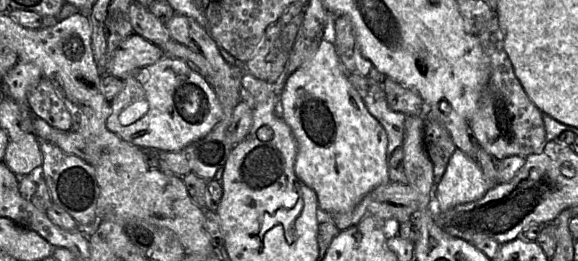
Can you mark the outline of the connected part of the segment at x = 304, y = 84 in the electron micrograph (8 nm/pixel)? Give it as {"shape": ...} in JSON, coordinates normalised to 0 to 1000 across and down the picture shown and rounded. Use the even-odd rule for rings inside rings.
{"shape":[[[557,149],[538,218],[497,303],[484,364],[486,441],[514,548],[512,674],[548,747],[554,812],[573,824],[609,805],[647,720],[675,697],[670,632],[671,525],[606,318],[578,165]]]}

